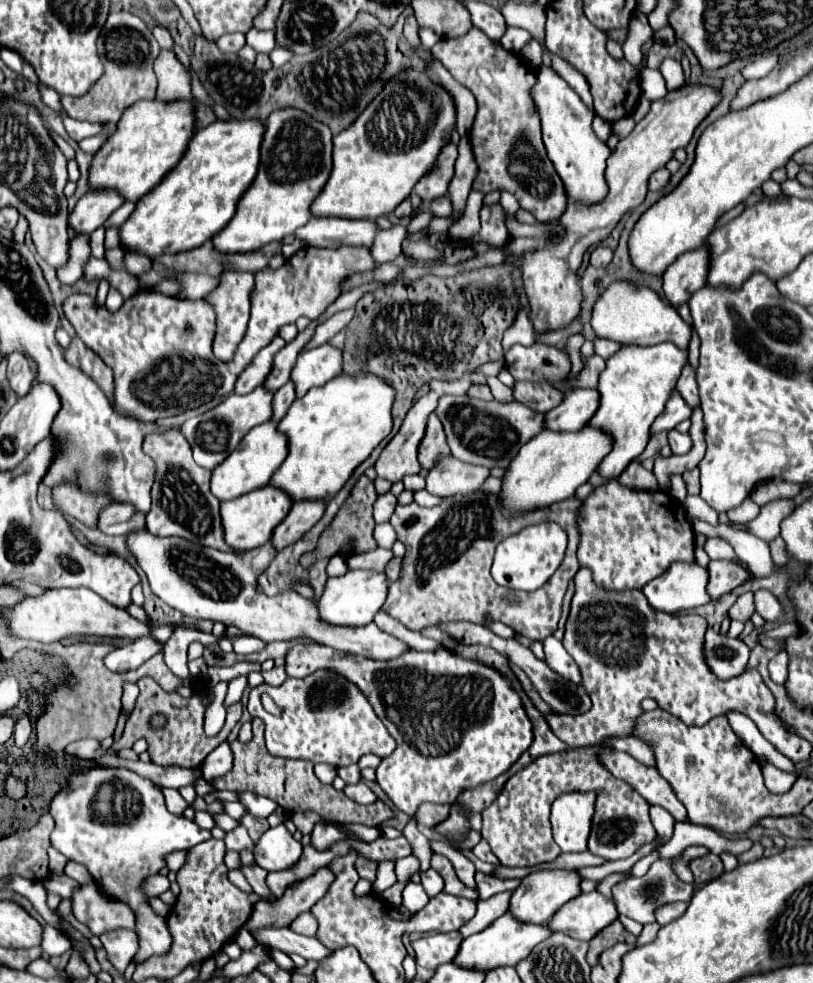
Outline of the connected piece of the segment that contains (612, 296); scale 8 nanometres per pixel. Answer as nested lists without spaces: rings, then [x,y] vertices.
[[[614,282],[594,304],[592,328],[600,338],[610,338],[622,344],[648,346],[650,342],[674,342],[678,348],[688,350],[692,338],[692,326],[686,324],[680,314],[650,288],[636,288],[626,282]]]

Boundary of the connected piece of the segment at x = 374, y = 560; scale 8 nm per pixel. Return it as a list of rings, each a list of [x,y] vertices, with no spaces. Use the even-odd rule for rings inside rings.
[[[376,548],[376,550],[364,552],[364,554],[352,554],[350,558],[347,558],[347,562],[349,569],[361,568],[384,572],[392,558],[394,558],[392,550]]]

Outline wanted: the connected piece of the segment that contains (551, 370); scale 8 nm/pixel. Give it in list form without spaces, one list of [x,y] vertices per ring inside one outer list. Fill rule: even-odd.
[[[514,344],[506,352],[506,364],[514,380],[528,382],[556,382],[570,372],[568,356],[546,344]]]

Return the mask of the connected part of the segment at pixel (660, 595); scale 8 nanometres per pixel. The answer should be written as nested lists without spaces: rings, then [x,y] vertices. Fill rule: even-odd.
[[[674,562],[664,574],[648,582],[642,592],[656,610],[676,614],[710,602],[706,582],[706,568],[698,564]]]

